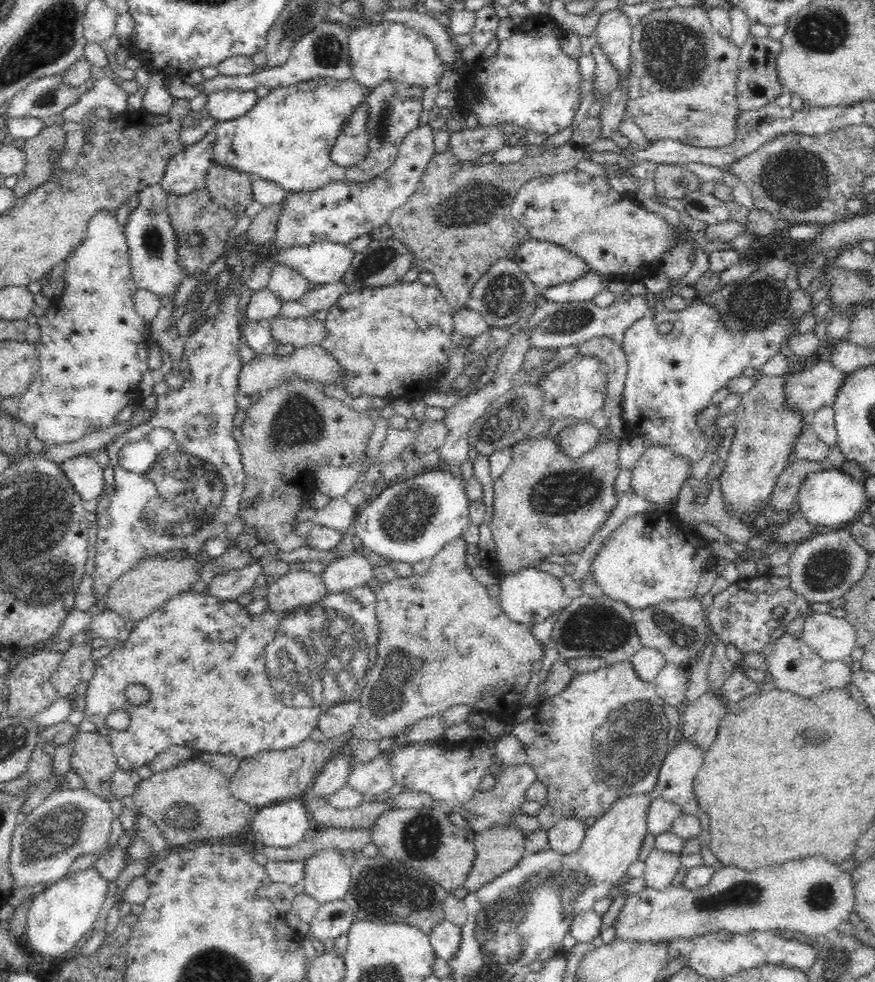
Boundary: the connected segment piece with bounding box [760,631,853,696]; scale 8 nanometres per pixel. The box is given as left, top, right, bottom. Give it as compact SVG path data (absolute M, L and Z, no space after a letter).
M786 631L776 640L770 639L760 653L767 662L767 671L770 672L776 689L794 692L800 696L814 696L831 688L846 688L846 684L853 682L850 666L843 660L824 660L814 650Z

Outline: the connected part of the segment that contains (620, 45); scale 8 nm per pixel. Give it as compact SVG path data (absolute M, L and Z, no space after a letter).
M619 9L601 14L595 36L600 50L619 72L619 80L624 80L631 62L632 22Z

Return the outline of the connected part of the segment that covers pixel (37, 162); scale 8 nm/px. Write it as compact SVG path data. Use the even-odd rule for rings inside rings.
M61 123L44 127L40 134L25 142L23 151L26 155L26 166L18 176L18 183L13 188L14 196L21 197L32 189L45 184L53 176L53 163L50 162L50 152L60 152L66 142L66 131Z

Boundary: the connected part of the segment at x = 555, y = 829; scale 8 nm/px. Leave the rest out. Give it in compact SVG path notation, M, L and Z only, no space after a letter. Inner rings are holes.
M564 818L556 822L547 830L550 849L563 854L578 852L587 828L578 818Z

